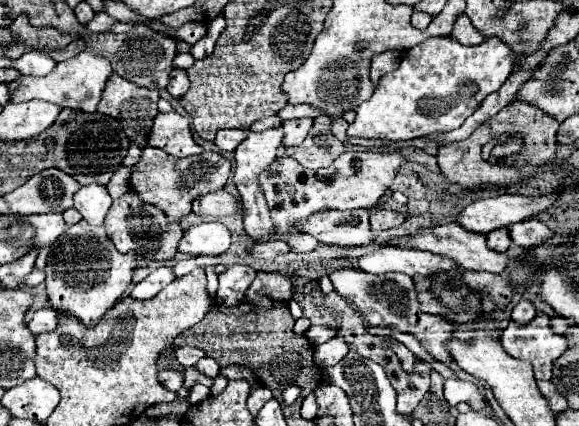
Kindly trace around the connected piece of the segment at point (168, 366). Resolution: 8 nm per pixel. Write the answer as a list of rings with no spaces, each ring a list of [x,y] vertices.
[[[173,348],[165,350],[165,352],[157,358],[157,368],[159,368],[159,370],[179,370],[179,372],[185,370],[185,368],[177,362],[177,358],[175,358],[175,350],[173,350]]]

